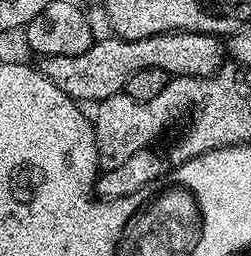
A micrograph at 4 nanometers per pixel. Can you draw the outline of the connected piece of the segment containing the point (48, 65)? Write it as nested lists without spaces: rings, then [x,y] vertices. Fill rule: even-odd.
[[[165,32],[139,40],[95,39],[94,44],[84,54],[71,56],[48,56],[41,61],[40,70],[64,94],[72,99],[97,102],[119,95],[126,83],[138,70],[159,67],[175,76],[197,76],[209,78],[223,67],[224,44],[217,35],[209,32]]]

